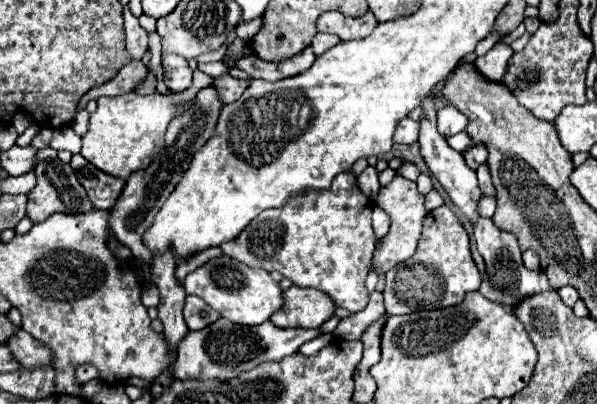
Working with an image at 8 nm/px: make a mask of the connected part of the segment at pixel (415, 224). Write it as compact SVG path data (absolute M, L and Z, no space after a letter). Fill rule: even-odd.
M395 174L395 178L385 188L379 190L375 204L391 216L391 230L385 238L379 240L379 246L375 248L375 256L373 256L373 266L371 266L371 270L385 274L393 266L409 260L415 254L417 242L419 242L419 236L421 236L421 222L423 222L427 212L425 212L425 206L423 206L423 196L417 190L417 184L403 178L401 174Z

